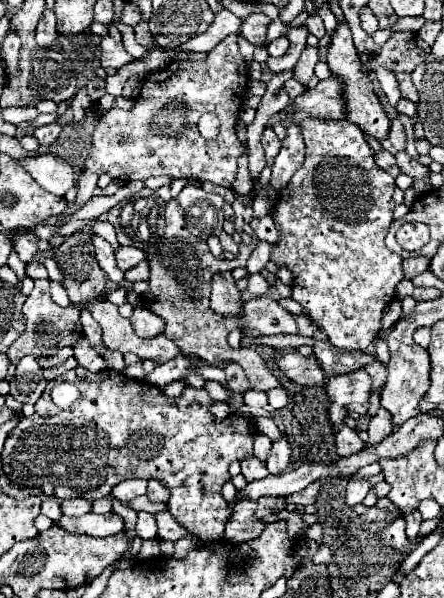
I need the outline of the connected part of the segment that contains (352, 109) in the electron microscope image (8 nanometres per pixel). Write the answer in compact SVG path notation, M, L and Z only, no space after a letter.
M339 23L337 31L335 31L335 37L333 37L331 45L327 47L327 65L329 65L329 71L343 81L343 99L345 99L345 105L347 105L345 119L355 123L365 135L369 135L377 141L383 141L383 137L387 137L387 133L391 129L391 119L383 111L383 107L381 107L381 103L379 103L379 99L373 91L371 77L365 73L365 69L359 61L357 49L353 45L351 29L349 29L347 23Z

